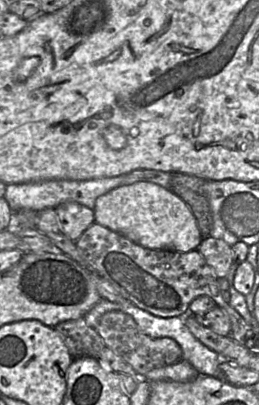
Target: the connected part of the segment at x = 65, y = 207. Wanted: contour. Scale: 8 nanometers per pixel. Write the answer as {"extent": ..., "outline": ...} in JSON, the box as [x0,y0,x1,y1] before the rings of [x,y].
{"extent":[55,202,95,242],"outline":[[[66,202],[55,208],[60,228],[73,242],[95,221],[94,211],[76,202]]]}

